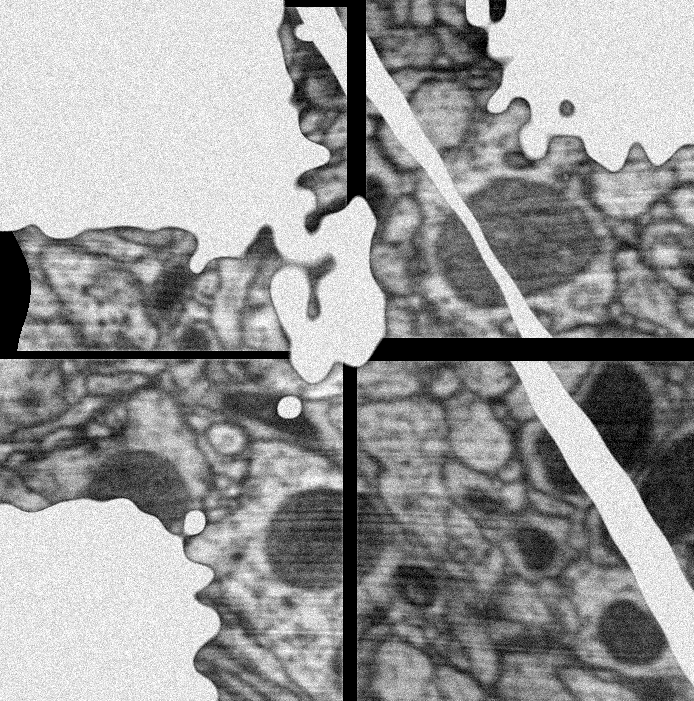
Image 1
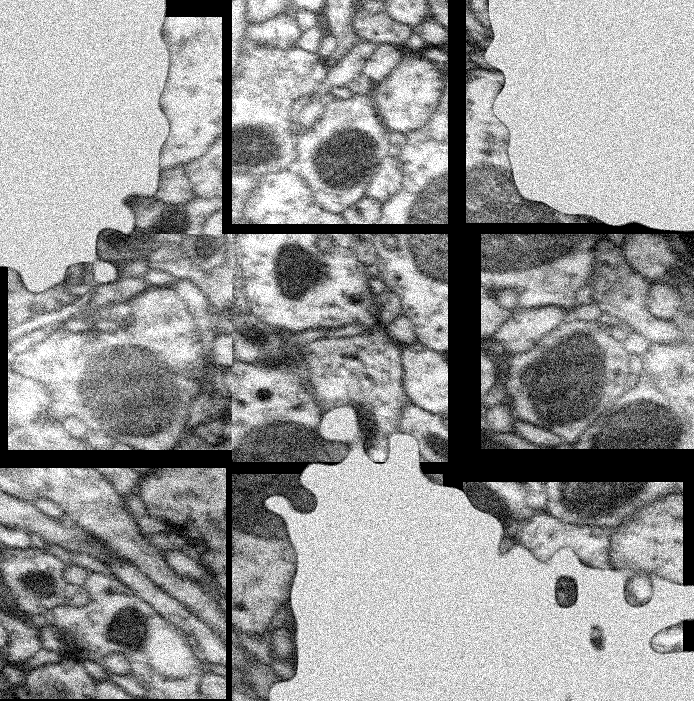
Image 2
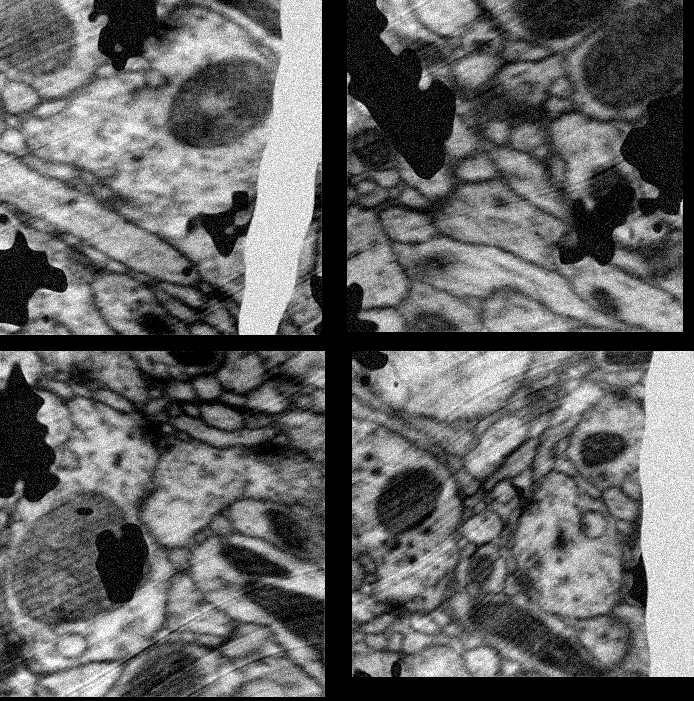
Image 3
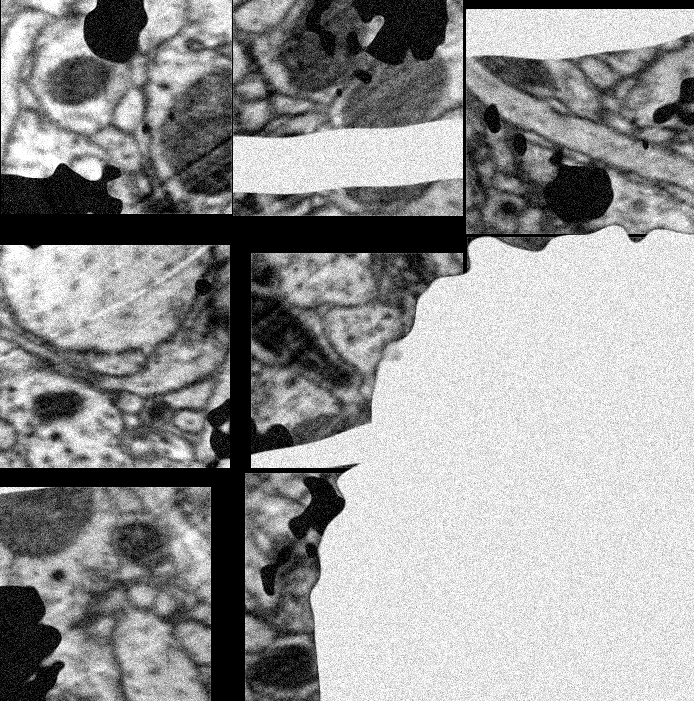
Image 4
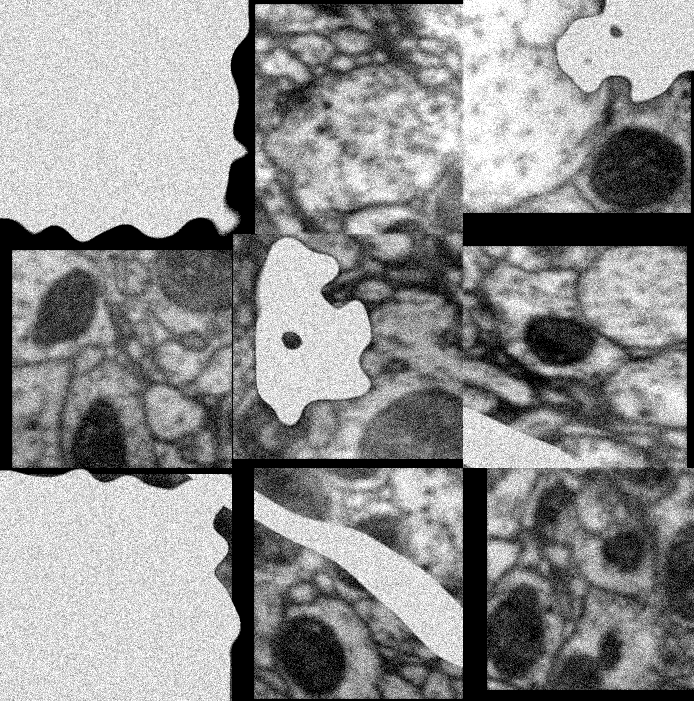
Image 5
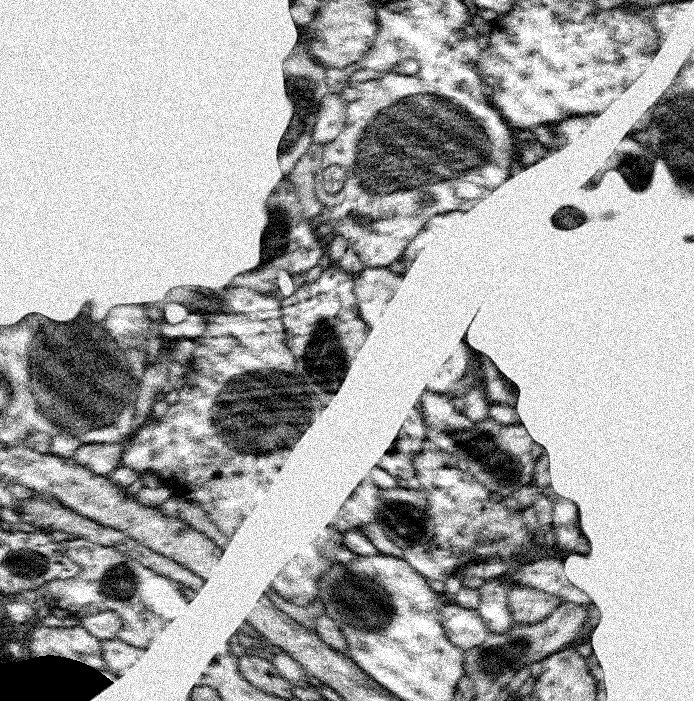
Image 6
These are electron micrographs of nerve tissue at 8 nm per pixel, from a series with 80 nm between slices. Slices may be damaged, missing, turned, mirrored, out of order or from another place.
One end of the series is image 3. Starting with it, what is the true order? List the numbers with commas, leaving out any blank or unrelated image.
3, 4, 1, 2, 6, 5

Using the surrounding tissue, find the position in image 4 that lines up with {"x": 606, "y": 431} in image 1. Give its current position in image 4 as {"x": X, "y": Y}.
{"x": 314, "y": 50}

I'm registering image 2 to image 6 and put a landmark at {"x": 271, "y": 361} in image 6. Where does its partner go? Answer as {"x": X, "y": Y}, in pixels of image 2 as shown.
{"x": 296, "y": 411}

